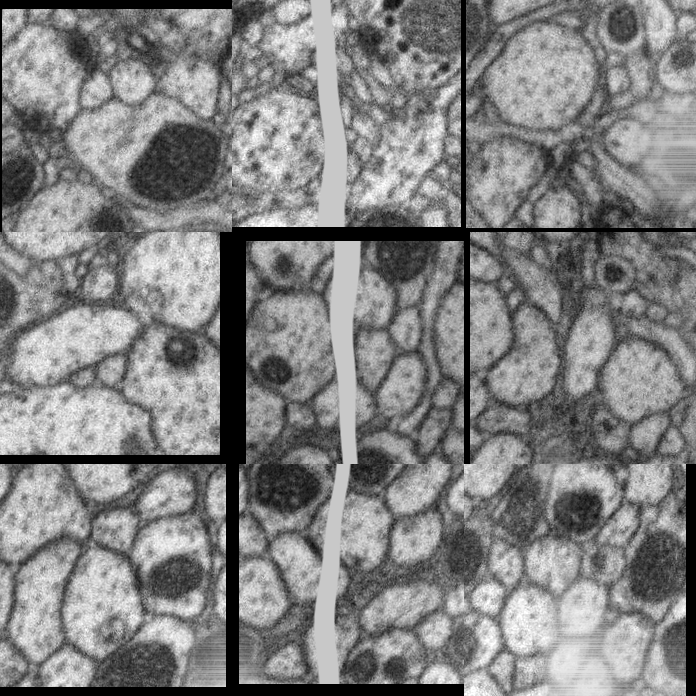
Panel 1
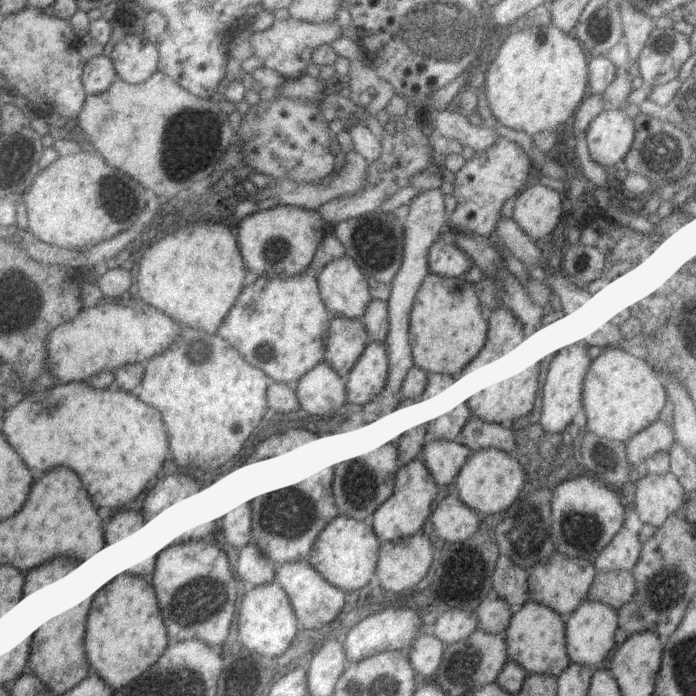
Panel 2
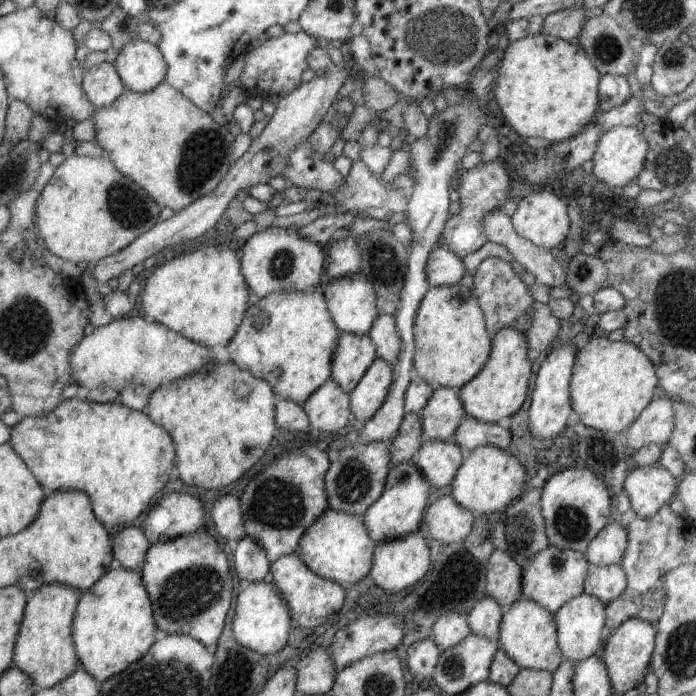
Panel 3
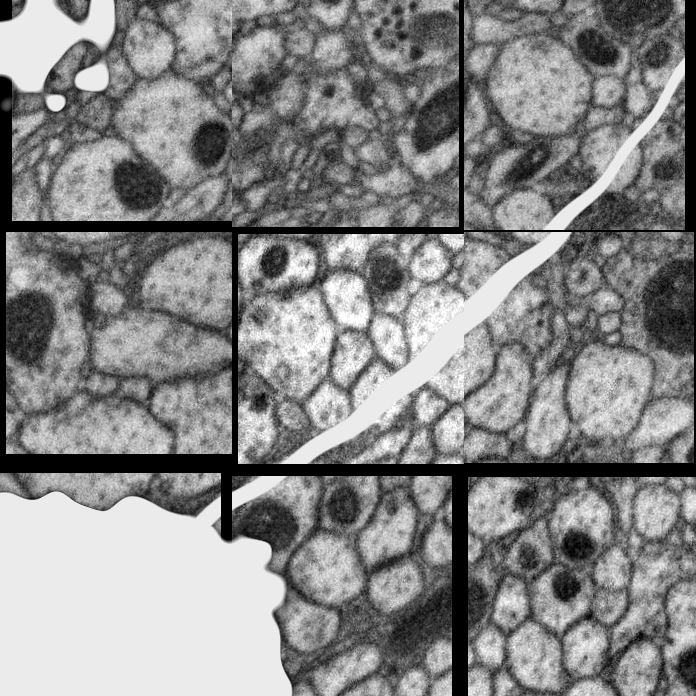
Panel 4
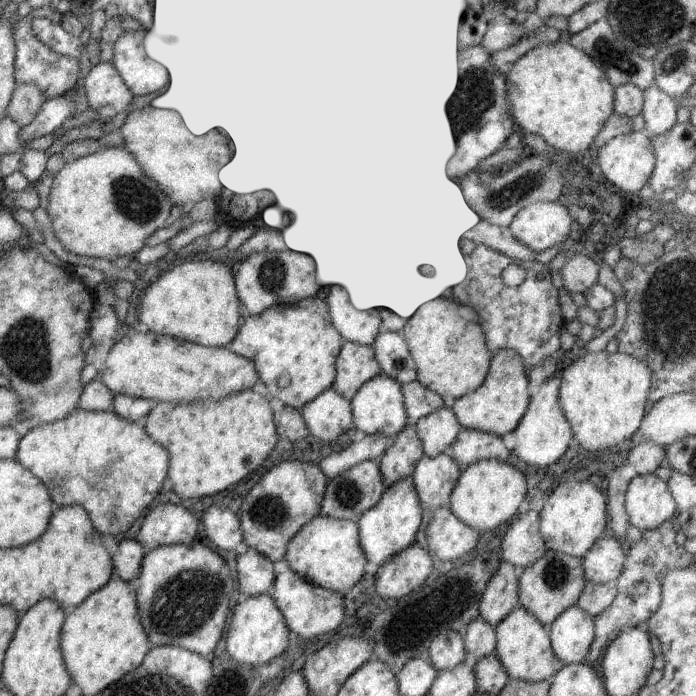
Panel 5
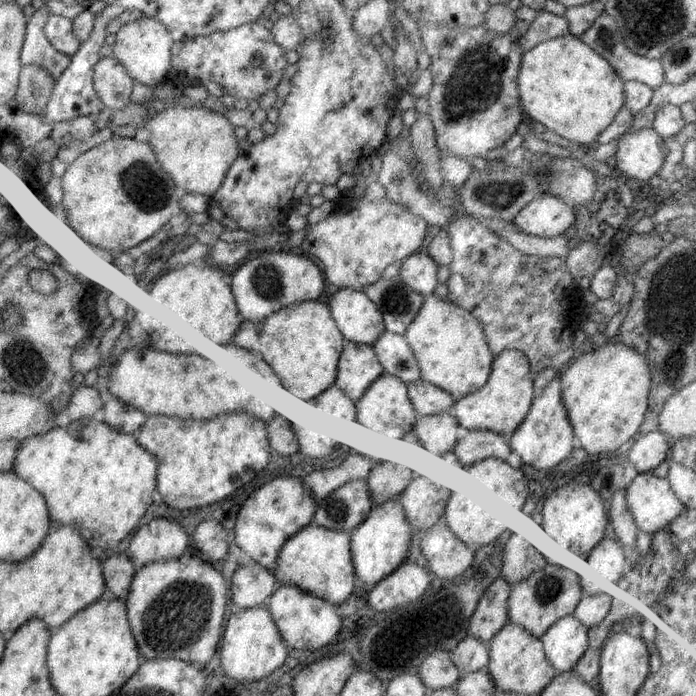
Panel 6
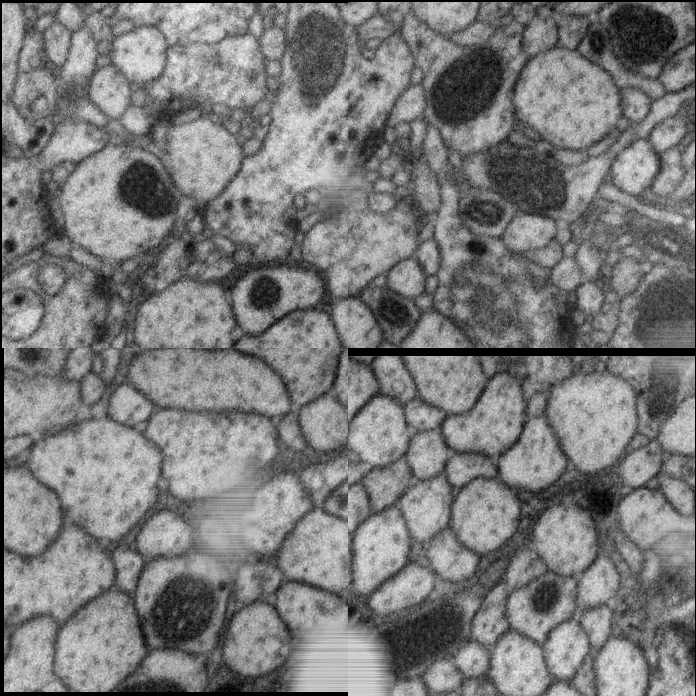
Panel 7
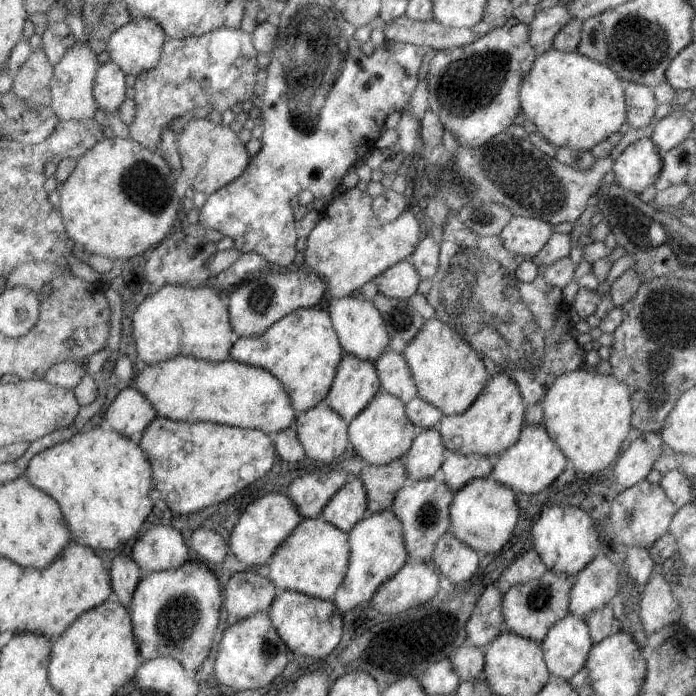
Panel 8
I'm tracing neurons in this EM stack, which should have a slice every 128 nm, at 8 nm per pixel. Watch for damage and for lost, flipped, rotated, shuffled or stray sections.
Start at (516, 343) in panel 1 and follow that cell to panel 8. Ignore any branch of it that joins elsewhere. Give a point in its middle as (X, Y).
(494, 421)

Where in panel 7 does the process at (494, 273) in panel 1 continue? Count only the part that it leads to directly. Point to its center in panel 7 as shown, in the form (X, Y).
(408, 278)

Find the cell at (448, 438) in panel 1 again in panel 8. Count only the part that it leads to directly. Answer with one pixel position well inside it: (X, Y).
(423, 508)

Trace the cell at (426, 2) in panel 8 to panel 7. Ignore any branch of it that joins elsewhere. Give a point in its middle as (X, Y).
(467, 89)

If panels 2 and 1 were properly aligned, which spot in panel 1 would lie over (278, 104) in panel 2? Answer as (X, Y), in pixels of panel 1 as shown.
(270, 110)

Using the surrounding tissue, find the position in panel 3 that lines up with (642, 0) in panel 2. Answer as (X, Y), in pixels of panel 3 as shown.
(651, 15)

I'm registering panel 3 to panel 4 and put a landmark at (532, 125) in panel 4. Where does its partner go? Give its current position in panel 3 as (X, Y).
(547, 131)

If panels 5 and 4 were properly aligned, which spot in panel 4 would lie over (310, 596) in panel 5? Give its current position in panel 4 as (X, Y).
(306, 616)

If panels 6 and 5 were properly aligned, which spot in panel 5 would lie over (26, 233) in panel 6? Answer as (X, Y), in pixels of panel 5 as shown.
(33, 223)

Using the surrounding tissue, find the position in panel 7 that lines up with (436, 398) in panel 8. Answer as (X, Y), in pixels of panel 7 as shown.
(435, 405)

